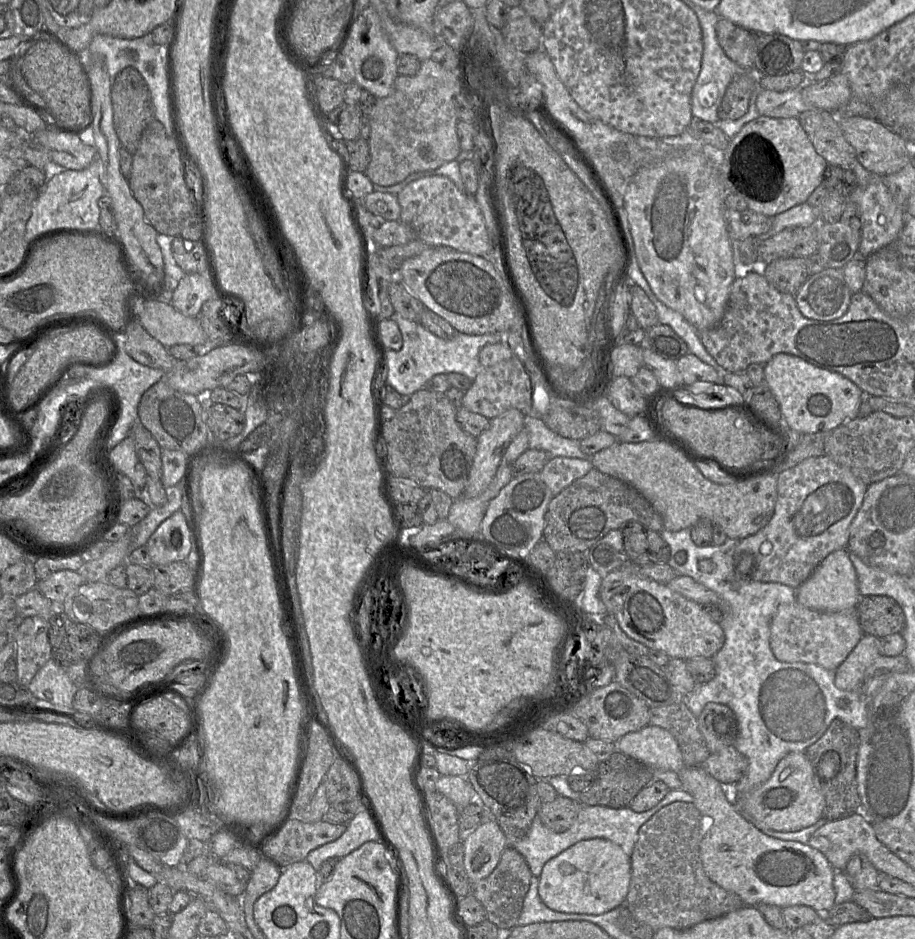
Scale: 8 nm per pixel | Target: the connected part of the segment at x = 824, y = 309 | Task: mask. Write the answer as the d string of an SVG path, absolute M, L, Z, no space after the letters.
M826 267L807 278L795 294L795 300L806 318L832 321L846 312L852 294L842 269Z

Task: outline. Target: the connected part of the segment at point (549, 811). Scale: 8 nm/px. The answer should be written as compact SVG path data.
M558 795L551 802L543 802L538 810L542 823L556 833L568 830L576 820L582 804Z

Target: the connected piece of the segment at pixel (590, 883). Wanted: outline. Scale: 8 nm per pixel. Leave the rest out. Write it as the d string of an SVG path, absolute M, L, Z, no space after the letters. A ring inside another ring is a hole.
M593 838L579 841L548 860L539 877L538 893L552 910L600 915L625 904L630 881L630 856L610 840Z

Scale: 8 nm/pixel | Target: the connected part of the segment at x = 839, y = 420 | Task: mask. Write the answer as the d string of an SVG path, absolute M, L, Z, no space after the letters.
M787 353L775 354L763 365L763 370L764 381L779 404L784 427L801 434L828 432L857 418L861 400L871 396L842 374Z

